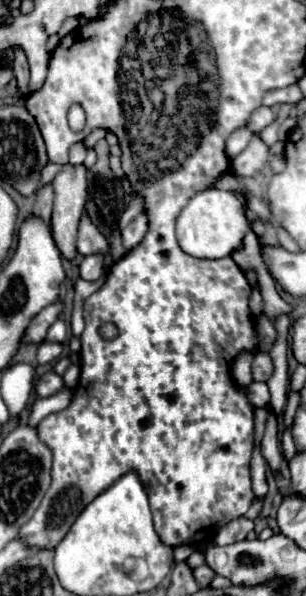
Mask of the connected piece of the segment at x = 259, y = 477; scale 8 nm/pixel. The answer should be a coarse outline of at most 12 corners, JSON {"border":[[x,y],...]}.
{"border":[[259,446],[251,458],[251,482],[255,498],[267,494],[265,458]]}

